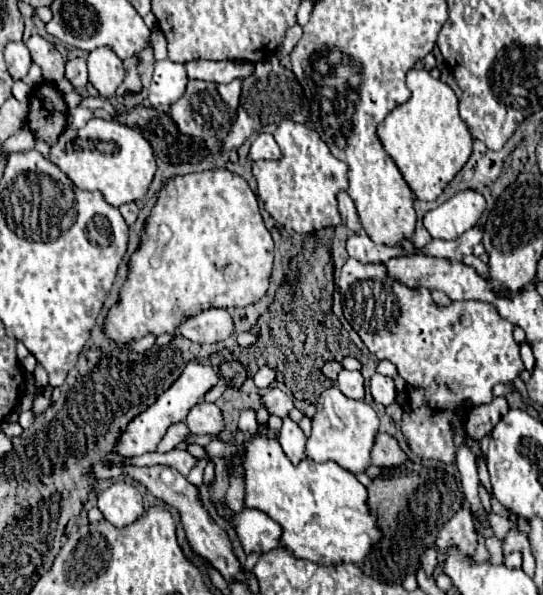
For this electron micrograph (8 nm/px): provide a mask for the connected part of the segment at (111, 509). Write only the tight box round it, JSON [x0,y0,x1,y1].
[97,481,143,527]

